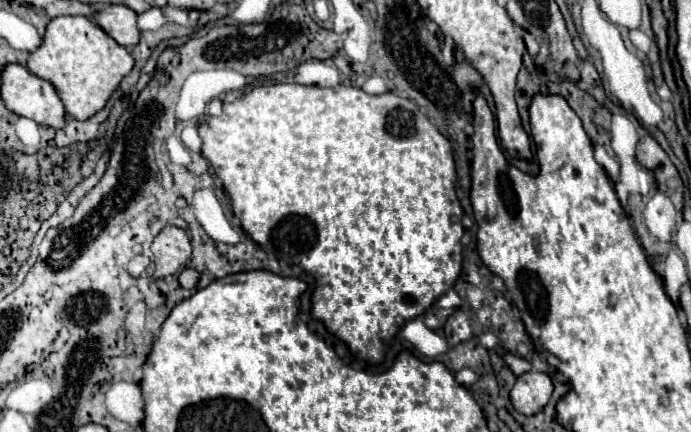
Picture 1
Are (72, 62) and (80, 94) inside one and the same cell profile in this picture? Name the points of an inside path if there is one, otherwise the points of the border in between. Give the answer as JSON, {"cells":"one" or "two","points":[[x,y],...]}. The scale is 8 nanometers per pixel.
{"cells":"one","points":[[72,78]]}

